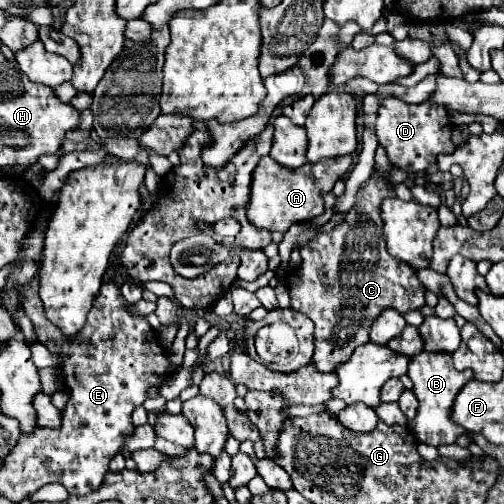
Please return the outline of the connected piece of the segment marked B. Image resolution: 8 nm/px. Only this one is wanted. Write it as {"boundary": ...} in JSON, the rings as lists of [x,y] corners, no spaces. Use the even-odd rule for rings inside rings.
{"boundary":[[[419,352],[411,358],[409,362],[409,378],[413,380],[413,392],[419,400],[419,408],[417,408],[417,416],[409,422],[409,428],[413,428],[413,434],[419,442],[429,444],[429,446],[443,446],[443,444],[455,444],[457,436],[461,436],[465,432],[465,428],[457,426],[451,420],[451,408],[455,402],[455,396],[459,394],[459,390],[473,380],[473,372],[471,370],[455,370],[451,356],[449,354],[427,354],[427,352]]]}

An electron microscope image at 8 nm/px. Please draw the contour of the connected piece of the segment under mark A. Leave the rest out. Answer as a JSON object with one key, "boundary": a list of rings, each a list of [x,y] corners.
{"boundary":[[[269,156],[261,158],[251,184],[251,206],[247,206],[247,218],[251,218],[251,224],[255,224],[257,228],[265,228],[271,232],[287,232],[289,226],[295,222],[321,216],[325,210],[323,196],[333,190],[337,180],[343,180],[349,174],[349,168],[353,168],[351,156],[327,158],[315,164],[307,162],[295,170],[275,164]]]}

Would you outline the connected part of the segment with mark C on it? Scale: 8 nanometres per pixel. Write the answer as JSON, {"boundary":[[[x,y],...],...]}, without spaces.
{"boundary":[[[379,145],[375,174],[359,188],[355,206],[345,214],[339,226],[305,244],[301,248],[301,266],[287,274],[291,308],[315,322],[313,362],[319,372],[335,372],[339,364],[351,358],[359,344],[369,342],[369,328],[383,310],[393,308],[397,312],[409,312],[425,306],[425,286],[419,282],[417,270],[391,256],[383,238],[381,202],[383,198],[395,196],[395,188],[389,180],[391,168],[385,148]]]}

